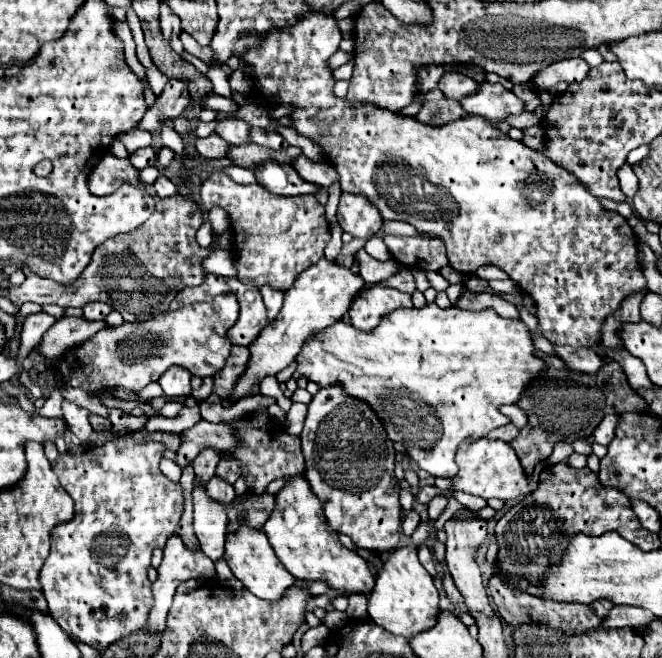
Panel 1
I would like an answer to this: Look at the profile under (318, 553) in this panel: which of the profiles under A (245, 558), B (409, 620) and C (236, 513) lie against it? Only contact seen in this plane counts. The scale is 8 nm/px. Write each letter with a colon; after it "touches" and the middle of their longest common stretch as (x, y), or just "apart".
A: touches (276, 556)
B: touches (373, 587)
C: touches (271, 513)

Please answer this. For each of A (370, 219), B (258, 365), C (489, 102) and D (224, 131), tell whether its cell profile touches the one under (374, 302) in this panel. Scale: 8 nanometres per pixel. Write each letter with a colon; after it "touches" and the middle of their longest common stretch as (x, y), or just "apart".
A: apart
B: touches (352, 300)
C: apart
D: apart

